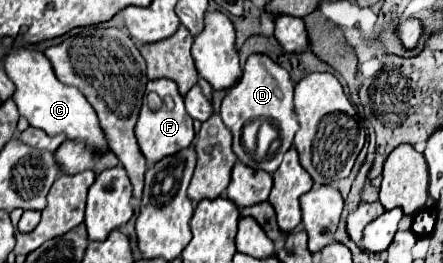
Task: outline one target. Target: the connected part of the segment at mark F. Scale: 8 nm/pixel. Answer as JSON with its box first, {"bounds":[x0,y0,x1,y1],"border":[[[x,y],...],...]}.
{"bounds":[136,79,194,165],"border":[[[170,79],[150,81],[146,95],[150,95],[150,93],[158,95],[158,105],[152,109],[152,103],[148,101],[148,97],[144,99],[144,105],[140,109],[140,117],[136,123],[136,139],[138,139],[140,151],[146,157],[146,161],[150,165],[154,165],[154,163],[162,161],[164,157],[176,155],[178,151],[190,147],[194,141],[194,129],[192,129],[192,117],[184,109],[184,99],[178,95],[176,83],[172,83]]]}

